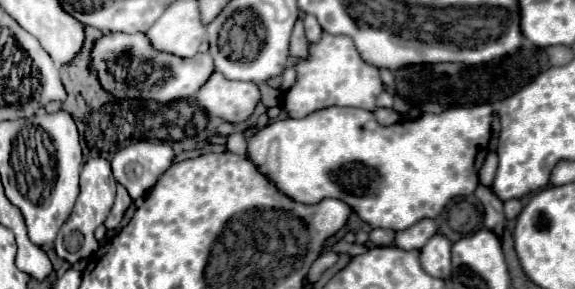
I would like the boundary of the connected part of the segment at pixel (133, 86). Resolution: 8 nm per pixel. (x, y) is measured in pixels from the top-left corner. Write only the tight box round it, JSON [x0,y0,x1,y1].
[92,33,214,101]

